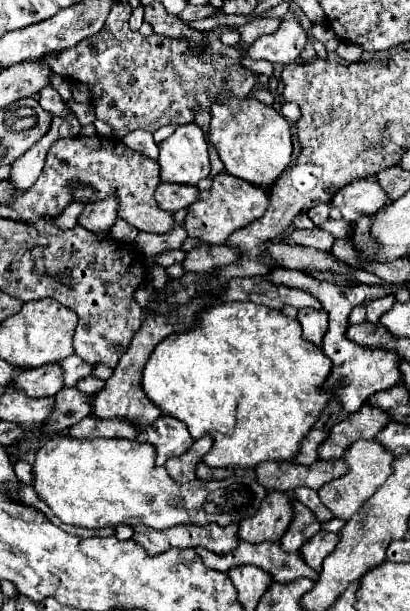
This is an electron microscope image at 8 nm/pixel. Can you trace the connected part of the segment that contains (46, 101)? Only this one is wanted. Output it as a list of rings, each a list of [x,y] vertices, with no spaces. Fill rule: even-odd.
[[[43,88],[39,92],[39,104],[43,110],[47,110],[53,116],[73,116],[73,112],[69,110],[69,106],[65,104],[65,100],[59,96],[59,92],[55,88]]]

